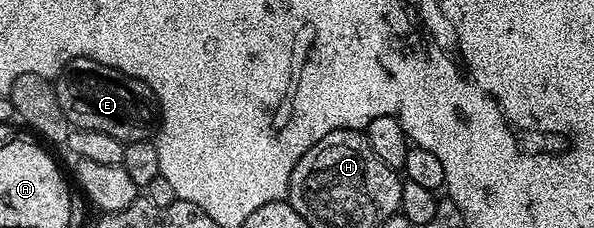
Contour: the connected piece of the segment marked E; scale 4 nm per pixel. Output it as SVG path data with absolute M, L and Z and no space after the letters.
M86 57L75 59L57 74L55 88L59 107L63 107L63 115L74 129L103 131L103 135L111 135L115 139L124 141L126 145L130 145L150 140L159 128L161 106L157 104L157 97L151 91L149 84L135 79L123 71L107 67L103 63L95 63Z

